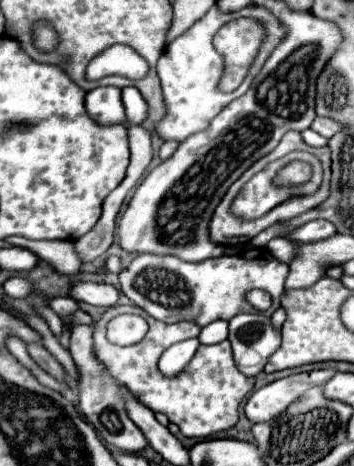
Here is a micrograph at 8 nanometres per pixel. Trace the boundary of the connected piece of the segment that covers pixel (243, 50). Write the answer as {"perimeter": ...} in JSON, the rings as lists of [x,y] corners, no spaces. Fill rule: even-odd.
{"perimeter":[[[239,18],[217,32],[213,46],[223,56],[225,70],[219,80],[221,92],[233,92],[245,78],[255,52],[263,40],[263,26],[255,20]]]}

